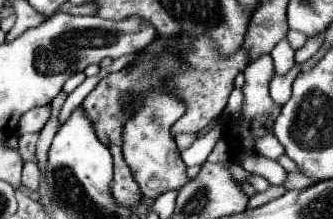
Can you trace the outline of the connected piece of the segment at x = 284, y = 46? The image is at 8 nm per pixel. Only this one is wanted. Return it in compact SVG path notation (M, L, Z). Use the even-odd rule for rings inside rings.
M282 40L272 52L270 56L274 58L274 66L276 66L276 74L286 74L288 70L294 68L294 50L290 50L288 40Z

